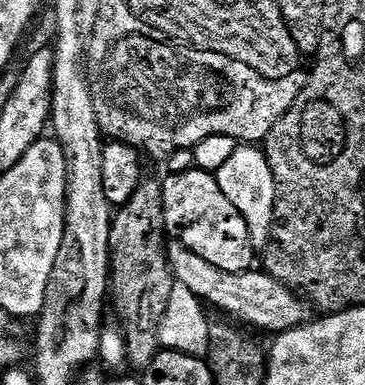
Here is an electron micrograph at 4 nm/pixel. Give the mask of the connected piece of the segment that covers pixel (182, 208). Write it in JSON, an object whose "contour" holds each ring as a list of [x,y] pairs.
{"contour":[[[194,167],[166,178],[161,187],[164,228],[170,229],[177,236],[174,238],[195,251],[195,255],[203,255],[207,263],[215,263],[215,267],[223,271],[244,273],[252,270],[255,246],[249,238],[247,223],[241,212],[229,202],[227,195],[223,195],[216,176]]]}

